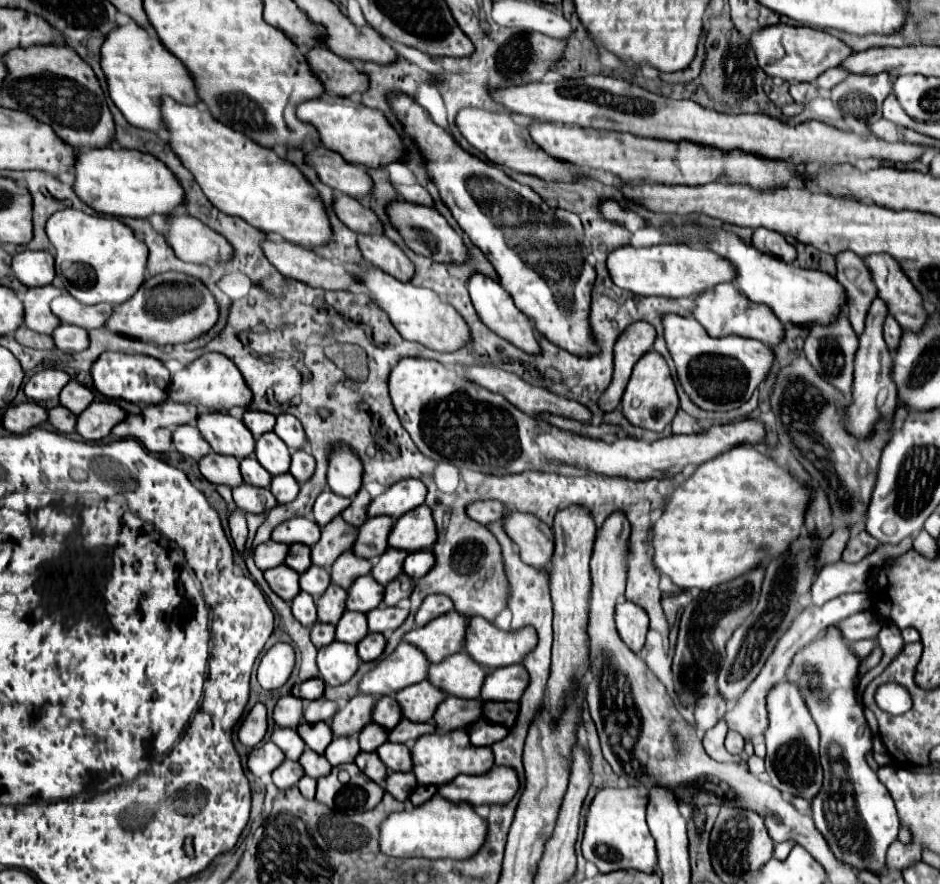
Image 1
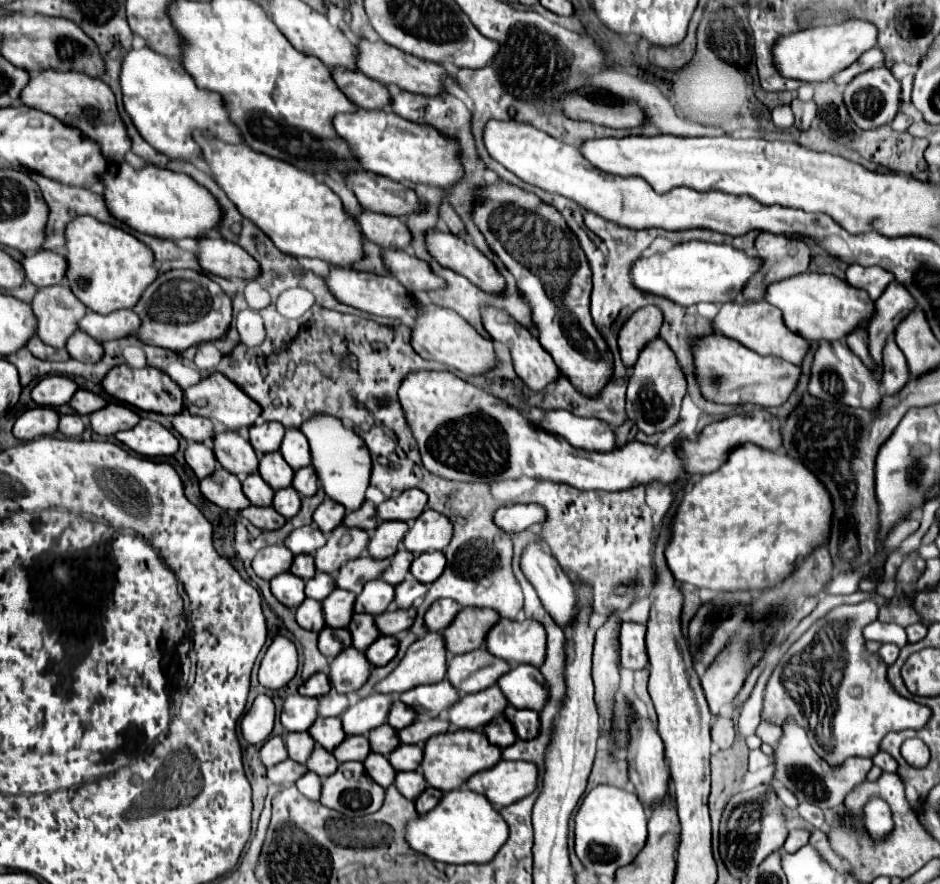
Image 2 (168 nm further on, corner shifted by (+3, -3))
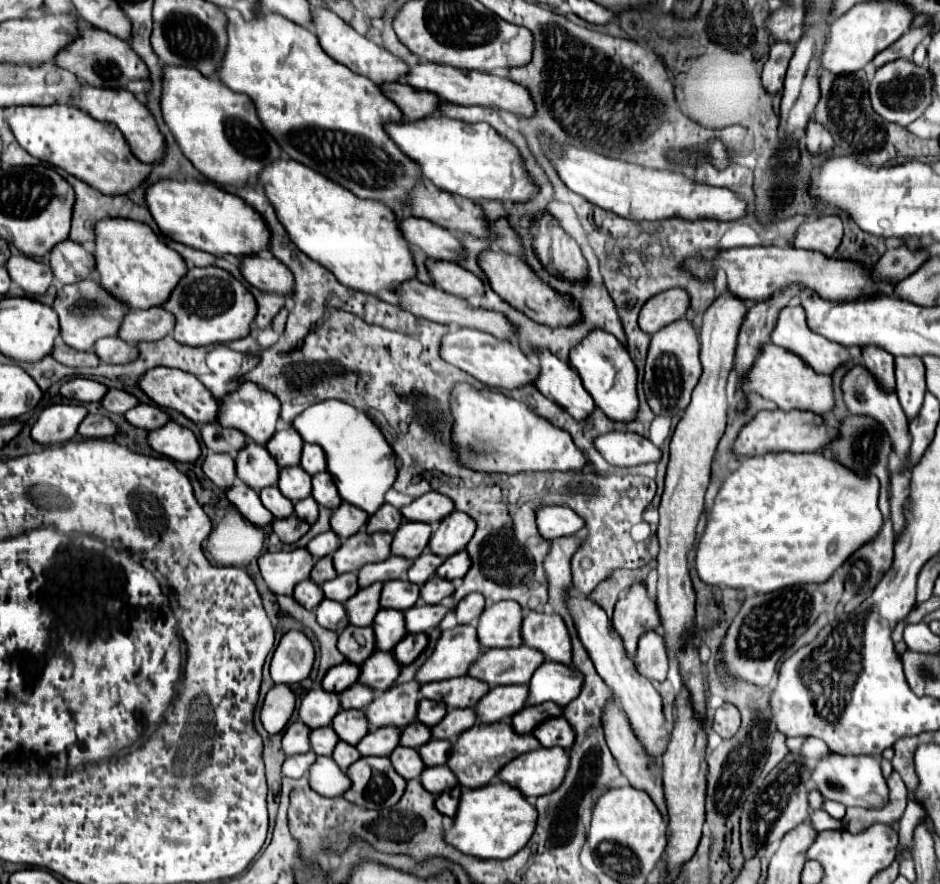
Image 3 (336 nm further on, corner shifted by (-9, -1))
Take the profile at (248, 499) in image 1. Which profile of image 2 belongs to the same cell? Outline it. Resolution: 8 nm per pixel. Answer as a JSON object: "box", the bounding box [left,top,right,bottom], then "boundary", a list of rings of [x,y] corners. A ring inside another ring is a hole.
{"box":[241,506,285,530],"boundary":[[[249,506],[245,510],[241,510],[241,516],[245,516],[253,526],[261,528],[261,530],[273,530],[273,528],[281,528],[281,524],[285,524],[285,516],[277,514],[271,506],[269,508],[257,508],[257,506]]]}

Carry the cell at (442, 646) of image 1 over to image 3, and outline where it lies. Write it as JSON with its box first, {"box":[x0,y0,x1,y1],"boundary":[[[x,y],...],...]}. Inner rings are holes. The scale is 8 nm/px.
{"box":[477,602,521,648],"boundary":[[[491,602],[477,620],[477,638],[487,648],[509,648],[521,644],[521,606],[517,602]]]}

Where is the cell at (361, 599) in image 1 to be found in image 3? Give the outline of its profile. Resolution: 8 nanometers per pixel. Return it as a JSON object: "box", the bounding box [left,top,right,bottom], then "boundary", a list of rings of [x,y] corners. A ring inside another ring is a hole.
{"box":[381,580,419,610],"boundary":[[[389,580],[381,590],[381,608],[393,610],[409,610],[419,600],[419,586],[407,580]]]}

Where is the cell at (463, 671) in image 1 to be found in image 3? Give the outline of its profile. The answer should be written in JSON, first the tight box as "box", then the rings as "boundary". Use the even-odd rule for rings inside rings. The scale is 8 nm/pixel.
{"box":[467,646,543,688],"boundary":[[[529,646],[491,648],[469,666],[467,676],[483,680],[491,688],[501,684],[527,684],[543,660],[543,654],[529,650]]]}

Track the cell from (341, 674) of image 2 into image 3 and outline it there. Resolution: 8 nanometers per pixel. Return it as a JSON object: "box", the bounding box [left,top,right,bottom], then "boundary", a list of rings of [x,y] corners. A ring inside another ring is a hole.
{"box":[359,650,399,690],"boundary":[[[375,650],[363,664],[359,664],[359,684],[373,690],[387,690],[399,676],[399,662],[395,662],[391,652]]]}

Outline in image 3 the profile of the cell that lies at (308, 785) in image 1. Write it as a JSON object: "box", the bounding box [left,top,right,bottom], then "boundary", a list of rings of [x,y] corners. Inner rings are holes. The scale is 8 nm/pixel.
{"box":[309,758,349,796],"boundary":[[[317,758],[309,770],[309,786],[321,796],[343,796],[349,788],[349,778],[333,762],[333,758]]]}

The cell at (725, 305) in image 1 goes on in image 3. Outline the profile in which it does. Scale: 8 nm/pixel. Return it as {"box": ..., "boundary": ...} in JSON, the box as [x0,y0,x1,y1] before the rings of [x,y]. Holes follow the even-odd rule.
{"box":[771,306,861,374],"boundary":[[[787,306],[779,312],[777,316],[777,324],[771,332],[771,342],[797,354],[799,358],[803,358],[803,362],[809,362],[809,366],[821,374],[831,374],[835,368],[839,368],[845,360],[855,360],[855,358],[861,358],[861,352],[859,348],[845,348],[833,340],[827,340],[815,332],[811,332],[805,324],[805,310],[801,306]]]}

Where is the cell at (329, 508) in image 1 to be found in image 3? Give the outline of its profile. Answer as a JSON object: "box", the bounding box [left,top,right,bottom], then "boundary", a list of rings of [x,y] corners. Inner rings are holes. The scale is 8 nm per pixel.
{"box":[331,502,369,540],"boundary":[[[343,502],[337,510],[333,510],[331,530],[345,540],[349,538],[349,534],[355,534],[355,530],[365,526],[365,518],[369,516],[363,510],[359,510],[357,506],[351,506],[349,502]]]}

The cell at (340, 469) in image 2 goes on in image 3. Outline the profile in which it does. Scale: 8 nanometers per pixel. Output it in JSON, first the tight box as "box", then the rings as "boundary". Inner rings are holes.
{"box":[293,400,395,514],"boundary":[[[325,400],[309,406],[299,414],[299,418],[295,418],[293,428],[305,442],[313,442],[323,448],[327,456],[327,472],[333,476],[339,496],[367,514],[377,512],[385,502],[385,492],[395,482],[393,448],[387,444],[381,430],[367,416],[361,416],[359,410],[341,400]]]}

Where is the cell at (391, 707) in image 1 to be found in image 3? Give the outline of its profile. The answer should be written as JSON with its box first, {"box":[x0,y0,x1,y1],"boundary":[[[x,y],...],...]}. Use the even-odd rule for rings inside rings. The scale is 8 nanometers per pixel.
{"box":[417,698,447,726],"boundary":[[[423,698],[417,708],[417,720],[425,726],[435,726],[437,722],[441,722],[445,712],[447,712],[447,706],[441,706],[441,702],[429,702]]]}

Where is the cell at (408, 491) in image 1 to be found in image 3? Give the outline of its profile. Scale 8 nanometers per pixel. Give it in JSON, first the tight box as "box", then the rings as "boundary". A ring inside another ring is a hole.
{"box":[401,492,455,524],"boundary":[[[425,492],[423,496],[415,498],[411,504],[403,506],[401,514],[405,520],[433,524],[433,522],[439,522],[441,516],[445,516],[453,510],[455,510],[455,506],[447,496],[443,496],[439,492]]]}

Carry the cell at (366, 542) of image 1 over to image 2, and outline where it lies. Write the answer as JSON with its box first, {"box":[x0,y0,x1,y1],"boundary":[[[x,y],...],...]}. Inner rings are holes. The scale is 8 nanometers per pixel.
{"box":[367,522,409,558],"boundary":[[[381,522],[373,532],[371,532],[371,540],[367,546],[369,556],[373,558],[393,558],[401,536],[405,536],[405,532],[409,530],[407,522]]]}

